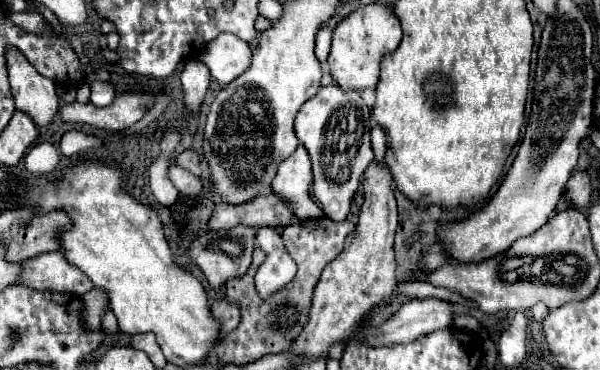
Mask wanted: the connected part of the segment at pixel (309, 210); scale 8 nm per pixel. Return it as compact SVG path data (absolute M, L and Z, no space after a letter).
M300 144L292 156L282 160L272 180L272 192L276 196L282 196L282 202L288 204L288 208L298 220L314 220L322 218L324 212L310 198L308 192L310 186L312 186L312 164L306 148L302 148Z

